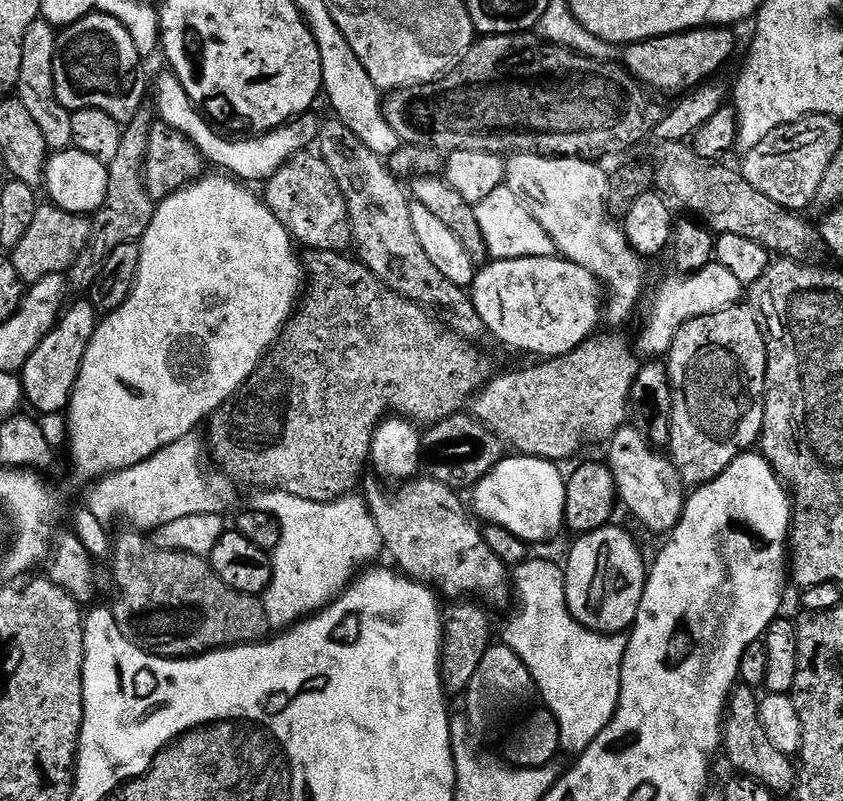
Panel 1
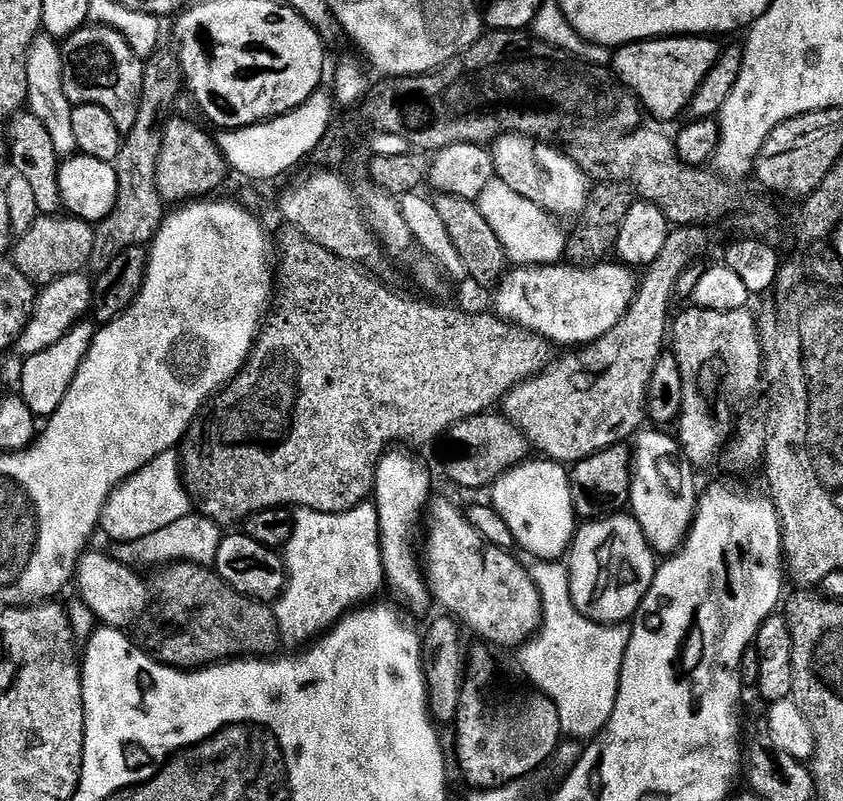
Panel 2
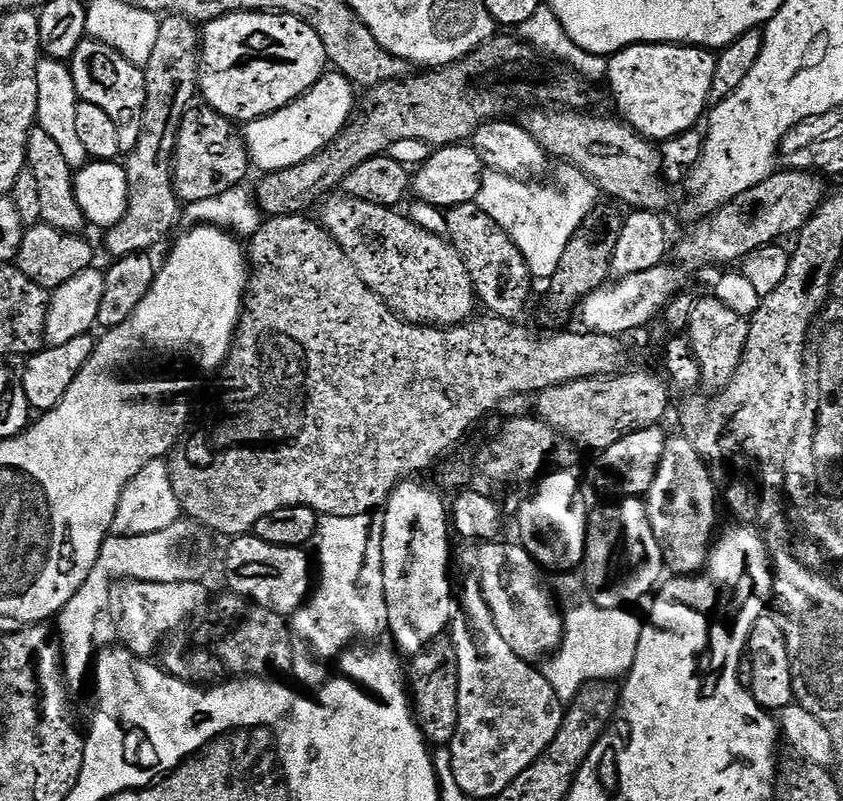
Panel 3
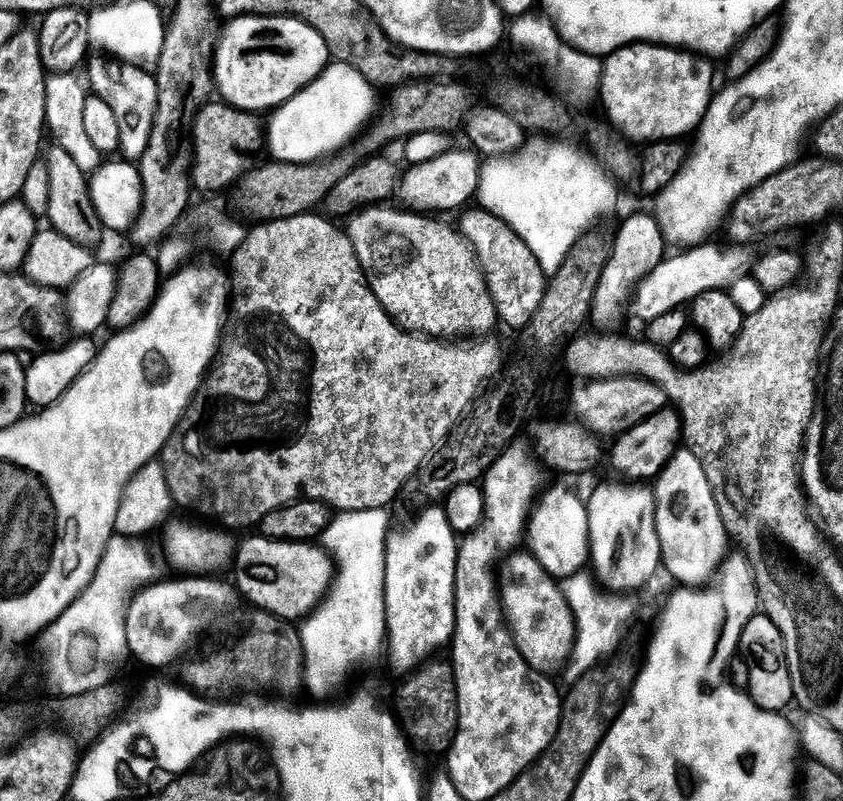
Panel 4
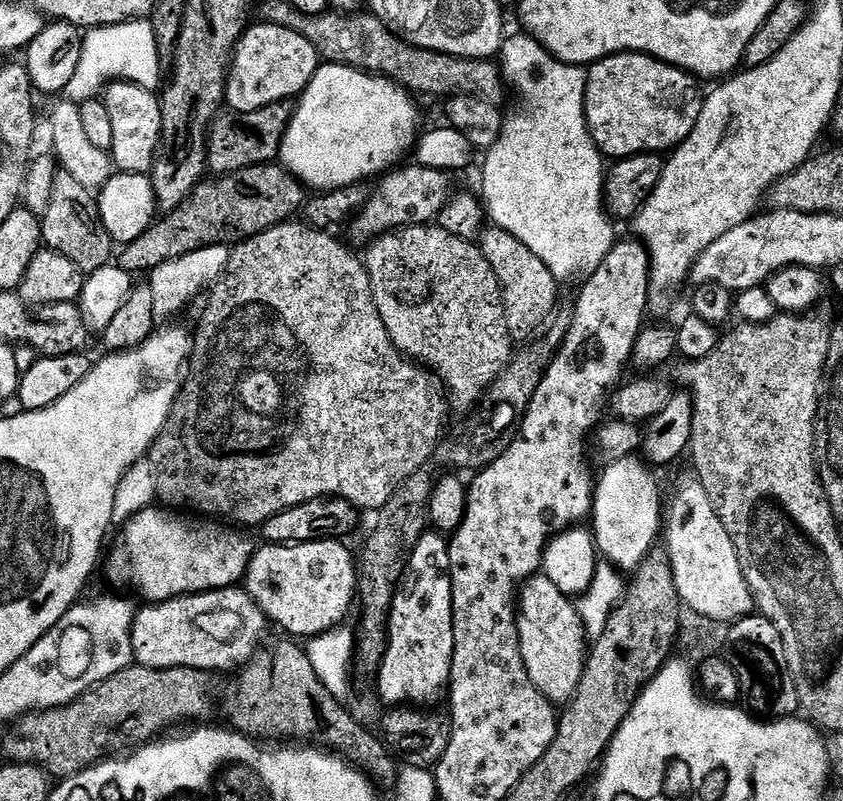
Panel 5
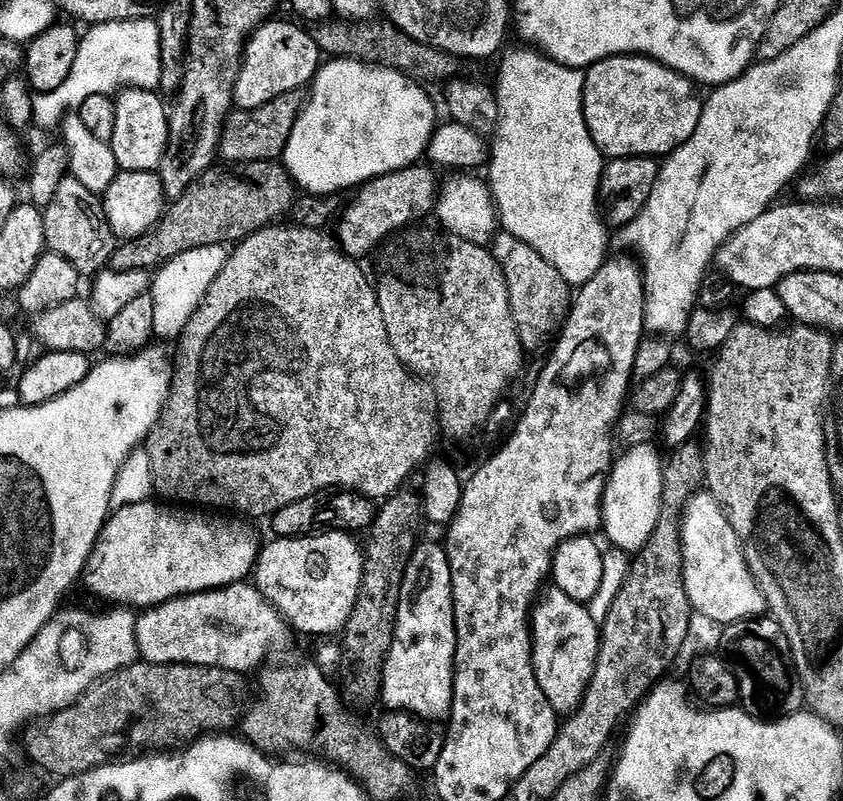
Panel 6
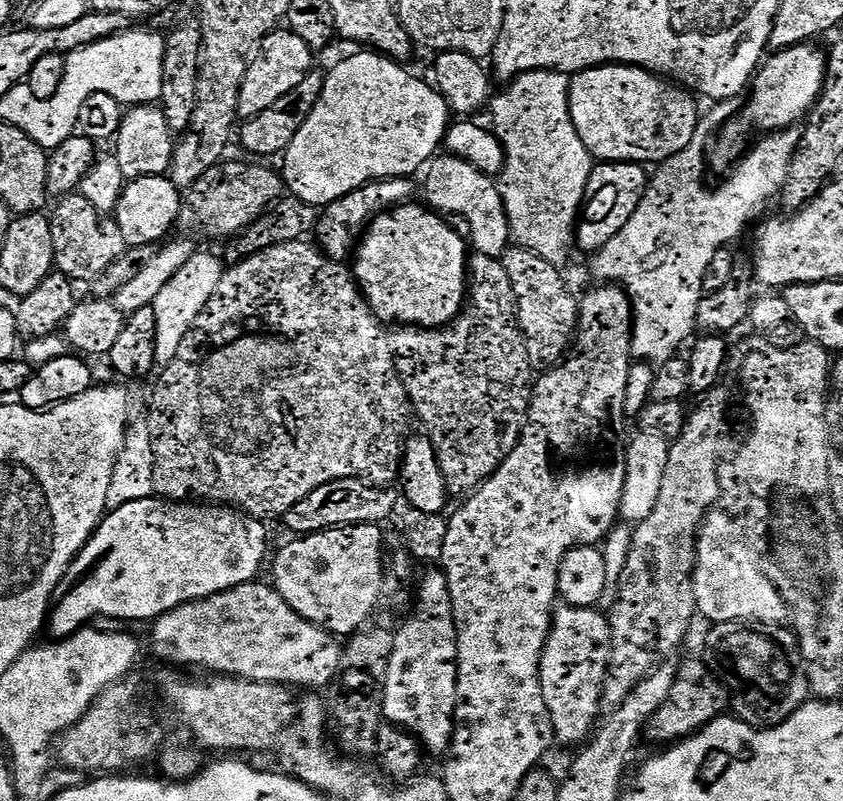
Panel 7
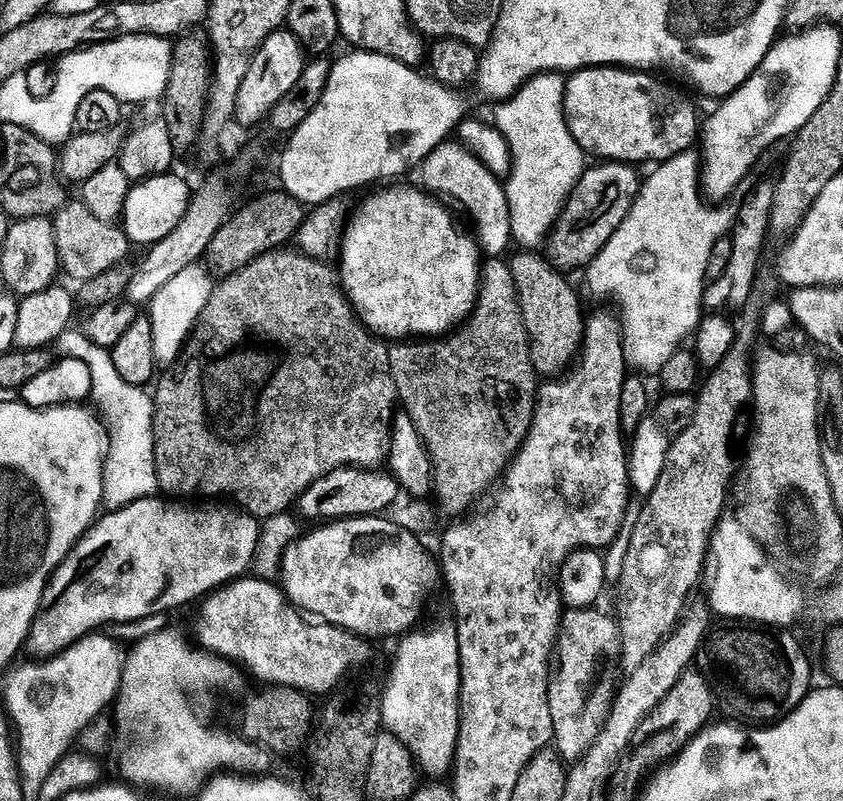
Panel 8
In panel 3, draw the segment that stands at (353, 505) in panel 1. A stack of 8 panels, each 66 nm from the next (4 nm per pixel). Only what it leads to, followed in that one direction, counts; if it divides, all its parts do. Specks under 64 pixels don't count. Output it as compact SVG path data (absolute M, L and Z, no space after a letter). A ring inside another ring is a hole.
M380 514L366 516L329 516L319 521L316 529L314 547L315 559L318 561L318 583L314 591L305 600L304 605L290 617L290 631L297 641L312 656L308 656L294 668L294 673L304 684L325 683L324 664L320 660L335 661L349 647L351 640L359 636L376 636L388 627L388 611L386 610L386 594L382 586L382 534L384 533L384 517Z

